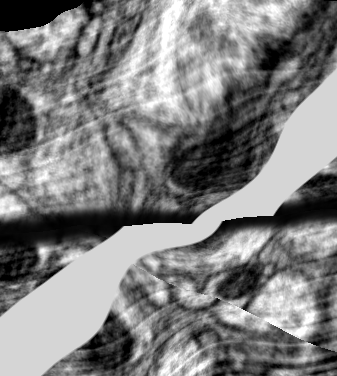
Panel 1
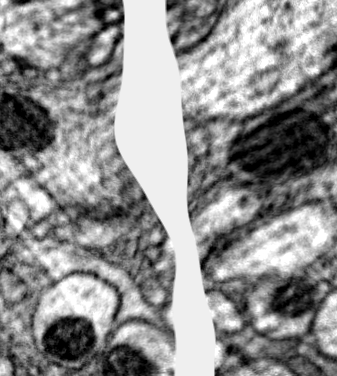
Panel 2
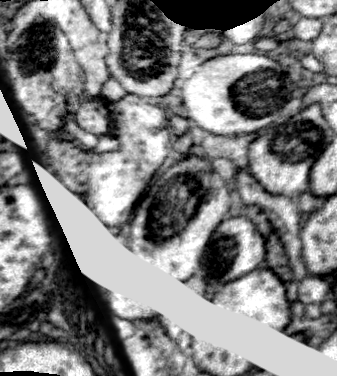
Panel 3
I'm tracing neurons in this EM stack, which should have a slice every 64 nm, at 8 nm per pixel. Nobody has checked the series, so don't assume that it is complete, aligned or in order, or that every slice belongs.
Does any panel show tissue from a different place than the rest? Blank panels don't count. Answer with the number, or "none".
none

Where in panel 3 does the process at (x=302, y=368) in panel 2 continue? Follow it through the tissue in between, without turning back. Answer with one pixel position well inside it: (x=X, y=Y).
(x=313, y=289)

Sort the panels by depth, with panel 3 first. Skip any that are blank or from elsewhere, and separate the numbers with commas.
3, 1, 2

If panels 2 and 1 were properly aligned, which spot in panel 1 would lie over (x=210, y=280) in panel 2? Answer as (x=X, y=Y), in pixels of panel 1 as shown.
(x=181, y=262)

